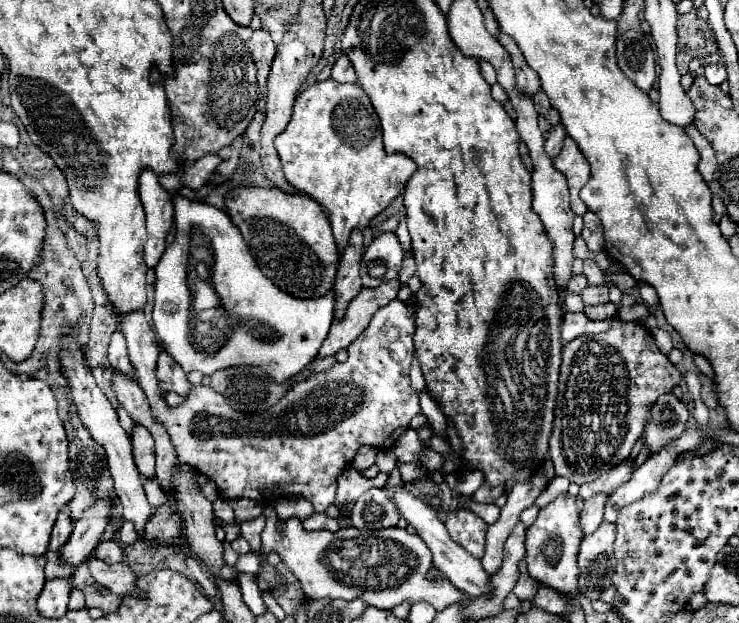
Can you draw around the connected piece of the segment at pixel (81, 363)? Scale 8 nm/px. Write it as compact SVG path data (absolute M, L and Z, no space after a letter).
M59 336L59 346L61 346L61 350L59 350L61 374L69 382L69 396L71 396L71 402L75 404L75 408L77 408L77 416L81 418L83 426L89 430L91 438L105 448L109 472L111 472L113 482L115 482L115 492L117 492L119 500L123 502L123 518L125 520L131 520L135 524L137 534L143 536L145 524L147 524L151 512L155 512L155 510L149 506L149 502L145 498L145 492L143 492L143 486L141 486L141 474L137 472L137 468L133 464L131 438L121 428L119 420L117 420L117 414L115 414L115 408L111 406L111 402L107 400L107 396L99 390L99 386L95 384L95 378L91 374L91 368L87 364L87 358L79 350L77 342L71 336Z

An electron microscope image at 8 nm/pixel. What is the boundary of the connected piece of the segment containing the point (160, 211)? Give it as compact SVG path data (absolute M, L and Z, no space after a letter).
M145 168L139 176L139 196L147 216L149 234L145 242L145 262L153 268L165 250L165 236L173 226L173 202L171 194L157 182L151 168Z

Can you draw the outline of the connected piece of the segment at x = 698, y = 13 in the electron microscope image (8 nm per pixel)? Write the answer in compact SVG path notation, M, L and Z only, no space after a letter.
M703 6L691 10L689 14L681 14L677 18L677 32L677 70L681 74L689 72L687 64L693 58L705 60L709 54L719 50L715 34L707 22L707 10Z

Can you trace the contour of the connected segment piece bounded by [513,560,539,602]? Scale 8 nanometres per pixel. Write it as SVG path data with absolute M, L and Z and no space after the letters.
M523 560L519 562L519 572L521 572L521 576L519 576L517 586L513 588L513 594L515 594L521 602L531 602L531 600L533 600L533 594L535 594L537 588L539 588L539 582L535 582L535 578L529 576L527 564L525 564Z

